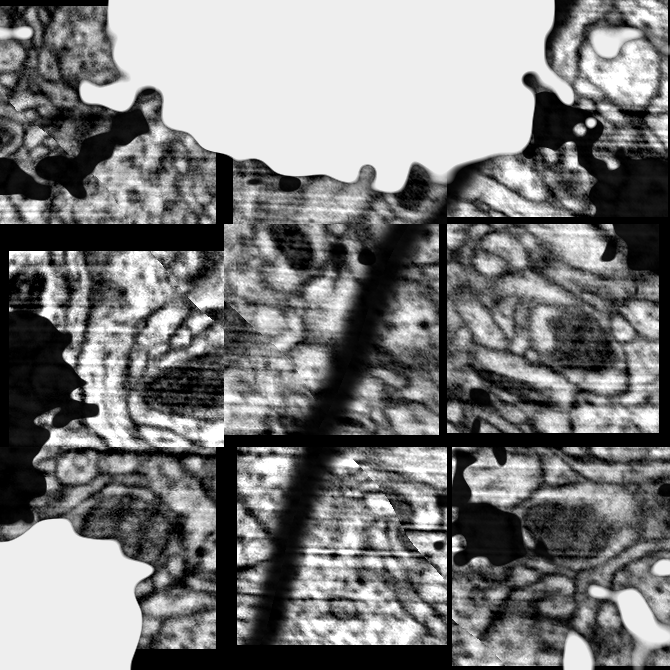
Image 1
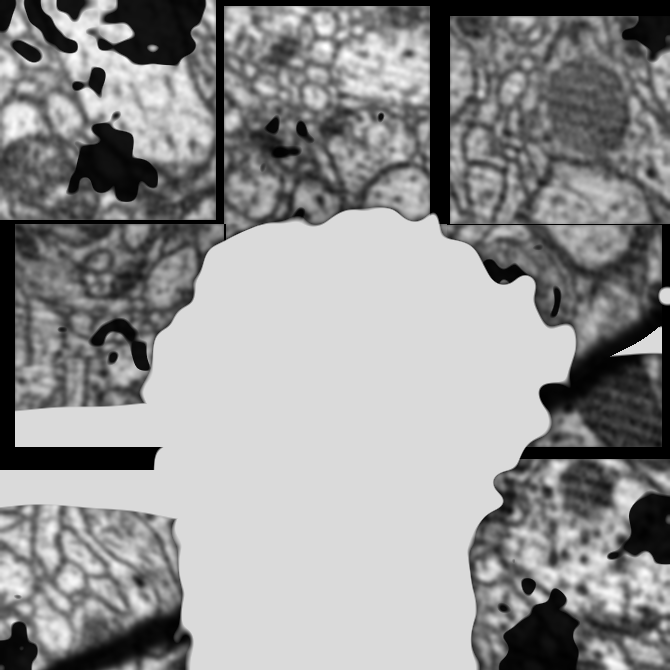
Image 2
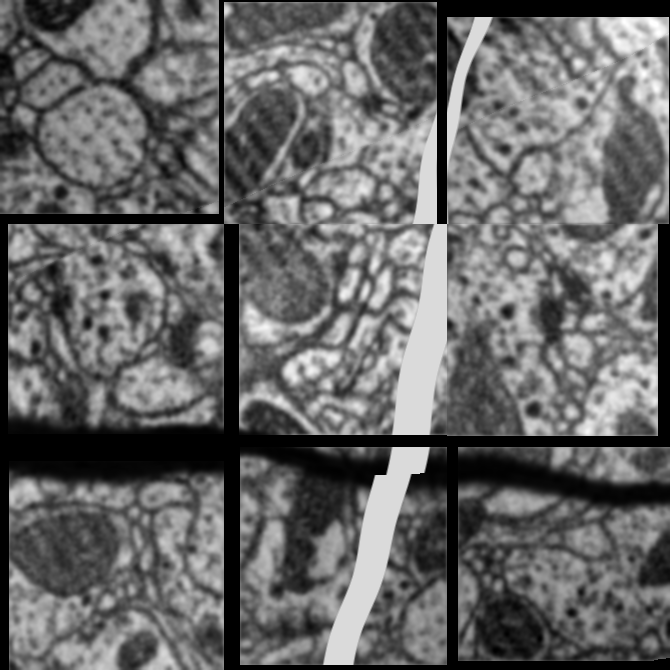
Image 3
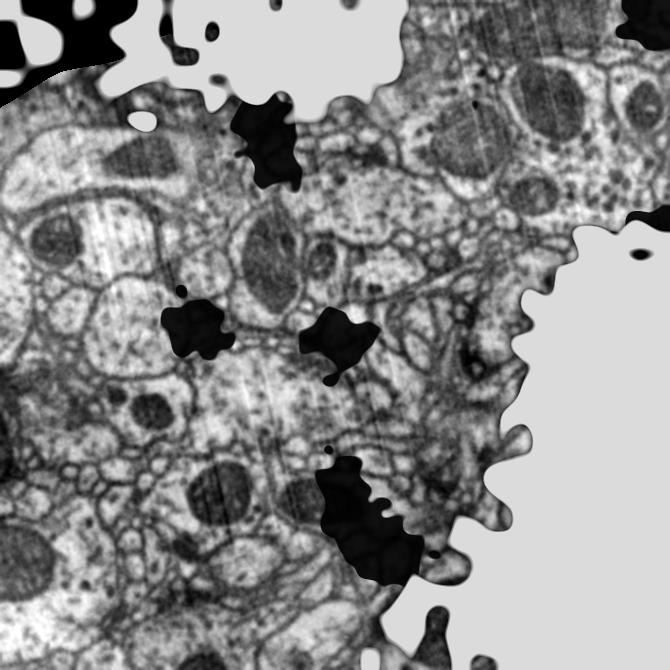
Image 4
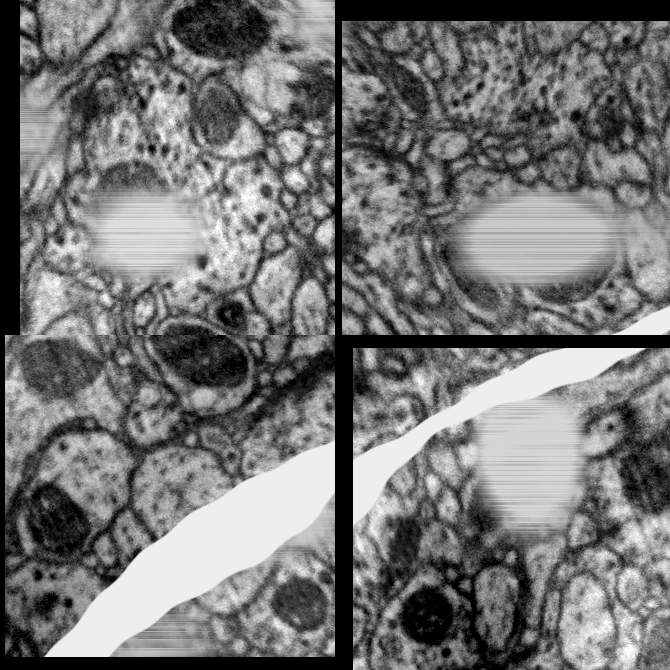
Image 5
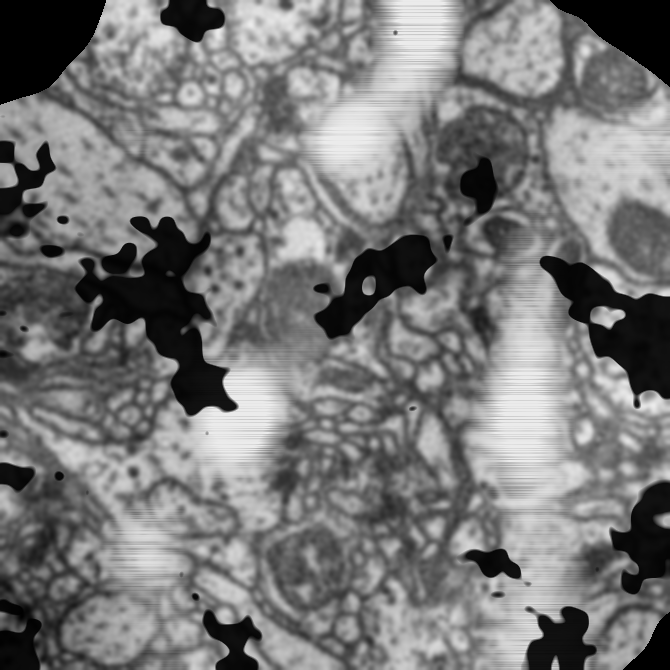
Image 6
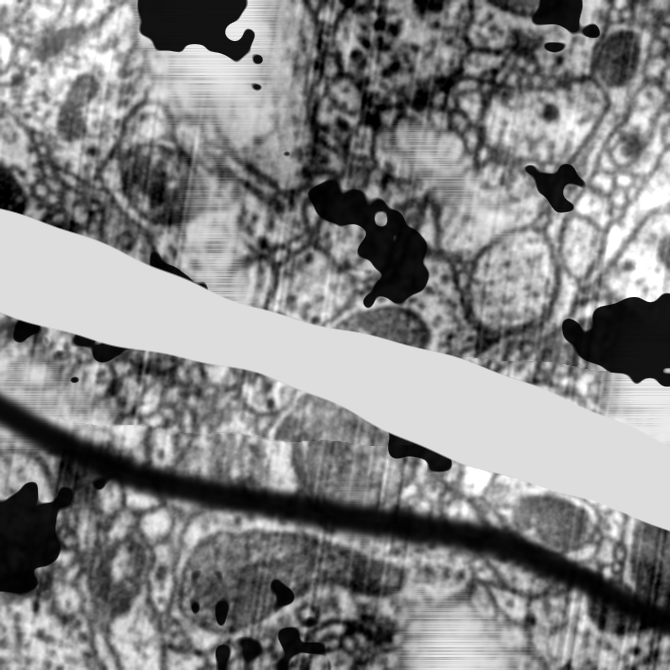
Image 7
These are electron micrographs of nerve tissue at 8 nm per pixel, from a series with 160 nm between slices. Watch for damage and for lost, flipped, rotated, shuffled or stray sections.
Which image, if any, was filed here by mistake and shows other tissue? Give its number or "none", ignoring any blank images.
1

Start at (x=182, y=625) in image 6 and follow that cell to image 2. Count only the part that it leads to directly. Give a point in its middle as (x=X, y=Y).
(x=53, y=630)

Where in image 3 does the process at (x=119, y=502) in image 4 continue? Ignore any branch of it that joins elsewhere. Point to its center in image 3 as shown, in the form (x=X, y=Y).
(x=255, y=256)

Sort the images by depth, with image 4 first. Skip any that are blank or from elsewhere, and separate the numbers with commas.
4, 5, 3, 7, 2, 6

